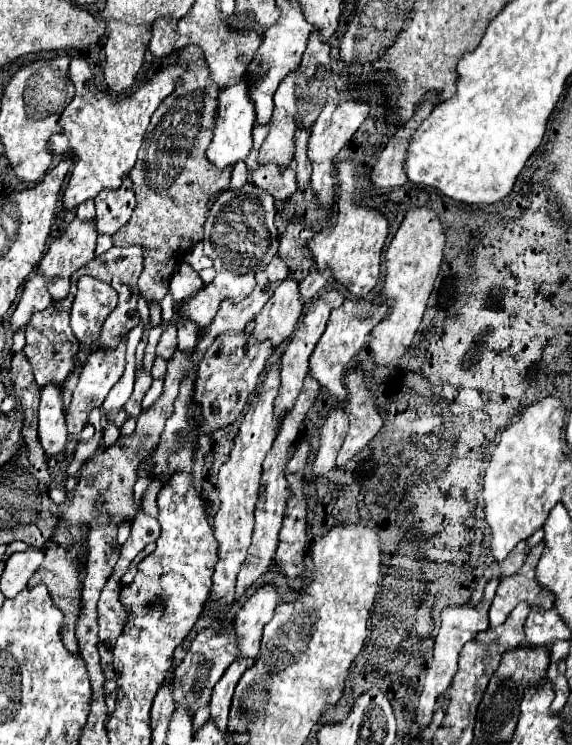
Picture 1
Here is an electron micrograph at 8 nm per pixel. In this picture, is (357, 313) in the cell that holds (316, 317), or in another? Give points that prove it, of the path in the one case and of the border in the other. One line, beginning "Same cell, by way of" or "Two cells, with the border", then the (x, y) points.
Two cells, with the border (308, 373), (311, 354), (314, 352), (319, 338), (322, 337), (326, 330), (330, 313), (347, 299)

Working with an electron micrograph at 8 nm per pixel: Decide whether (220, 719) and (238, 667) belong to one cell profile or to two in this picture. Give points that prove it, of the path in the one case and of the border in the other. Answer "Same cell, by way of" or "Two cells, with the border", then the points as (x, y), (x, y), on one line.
Same cell, by way of (222, 716), (220, 692)

